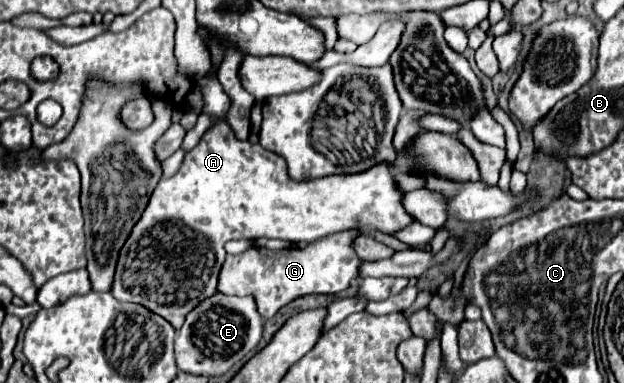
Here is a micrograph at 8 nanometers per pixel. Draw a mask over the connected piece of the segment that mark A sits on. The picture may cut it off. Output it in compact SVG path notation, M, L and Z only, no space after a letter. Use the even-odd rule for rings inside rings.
M219 121L203 135L199 145L185 155L177 173L169 179L161 179L159 187L155 187L139 223L133 227L129 239L119 251L111 293L117 301L137 303L155 311L167 319L175 331L179 331L185 315L203 299L217 293L219 271L227 255L223 245L227 241L265 237L289 243L313 243L319 237L347 229L365 229L367 225L389 235L413 223L413 219L405 213L401 199L403 195L399 193L385 163L355 175L329 175L323 179L293 181L287 175L287 163L281 155L263 149L259 143L239 141L227 123ZM141 235L151 237L151 243L143 249L139 243Z

